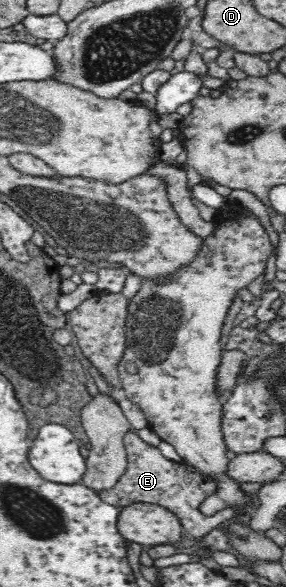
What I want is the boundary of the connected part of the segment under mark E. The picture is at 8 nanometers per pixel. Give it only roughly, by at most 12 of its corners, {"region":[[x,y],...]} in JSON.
{"region":[[138,434],[123,439],[128,467],[98,495],[116,508],[156,504],[194,538],[236,517],[206,516],[217,483],[174,462]]}

